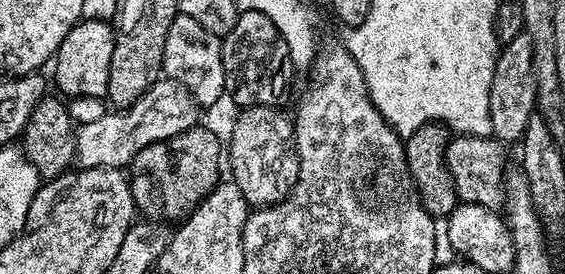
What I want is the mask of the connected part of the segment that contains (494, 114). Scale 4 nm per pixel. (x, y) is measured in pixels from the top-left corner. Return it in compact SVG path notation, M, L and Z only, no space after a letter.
M521 33L503 43L496 55L494 80L490 80L490 124L491 137L501 143L519 143L524 129L536 105L536 77L534 76L534 48L528 35Z

